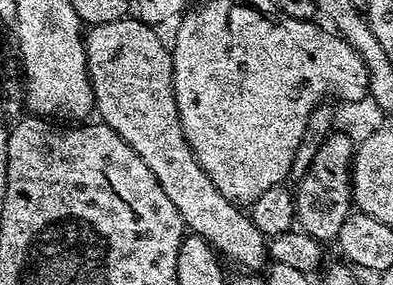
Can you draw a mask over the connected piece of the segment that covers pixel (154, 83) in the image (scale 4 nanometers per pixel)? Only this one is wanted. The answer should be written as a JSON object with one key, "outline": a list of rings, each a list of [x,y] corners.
{"outline":[[[123,18],[95,24],[85,33],[86,61],[97,119],[116,130],[144,158],[148,170],[156,174],[156,182],[160,182],[172,206],[180,210],[183,225],[193,235],[207,240],[219,257],[239,264],[242,267],[239,269],[265,269],[268,238],[256,230],[249,214],[212,186],[212,178],[204,174],[200,162],[196,162],[196,154],[192,154],[192,146],[188,146],[188,138],[184,138],[176,110],[171,49],[167,41],[165,44],[158,37],[158,32],[157,27],[142,20]]]}

